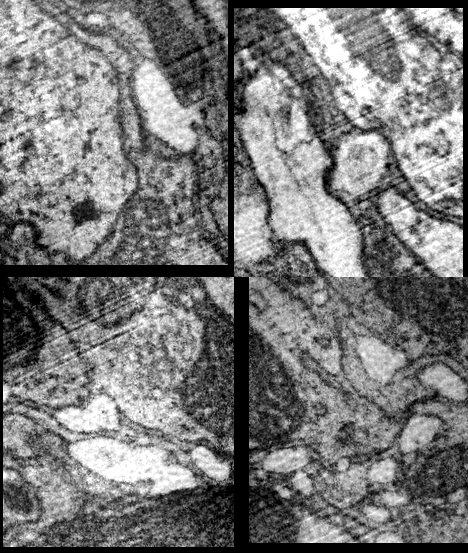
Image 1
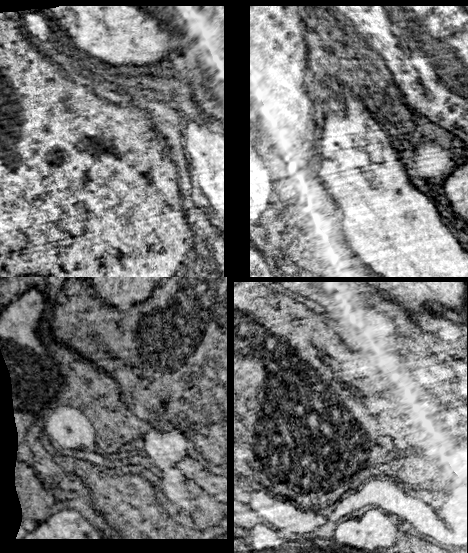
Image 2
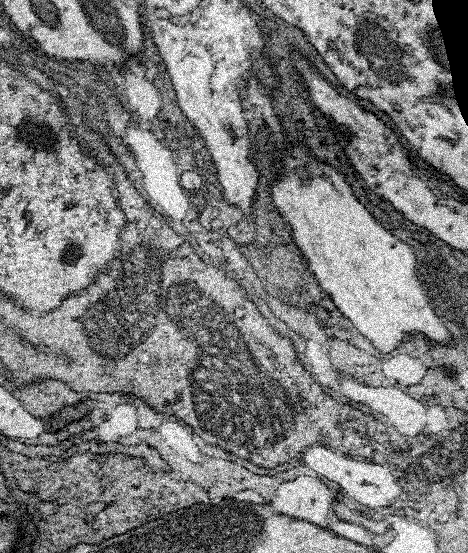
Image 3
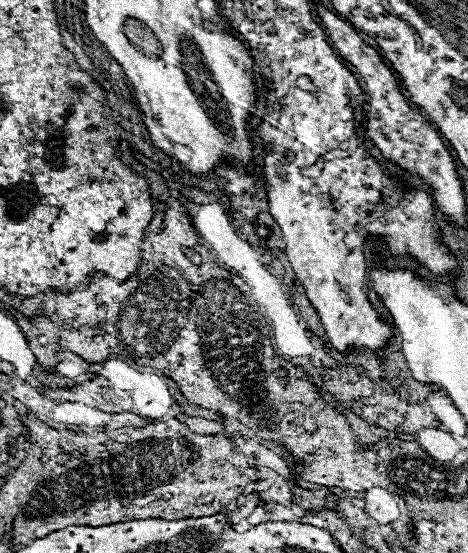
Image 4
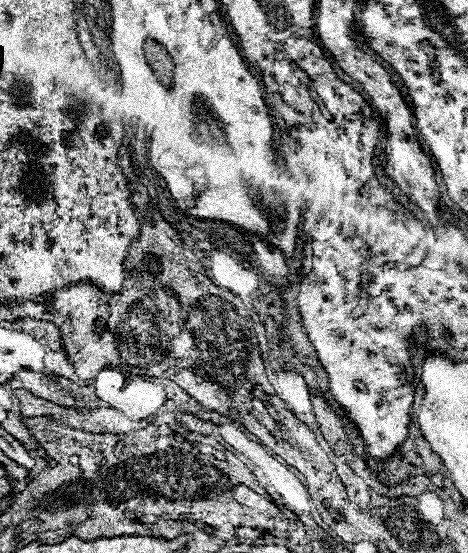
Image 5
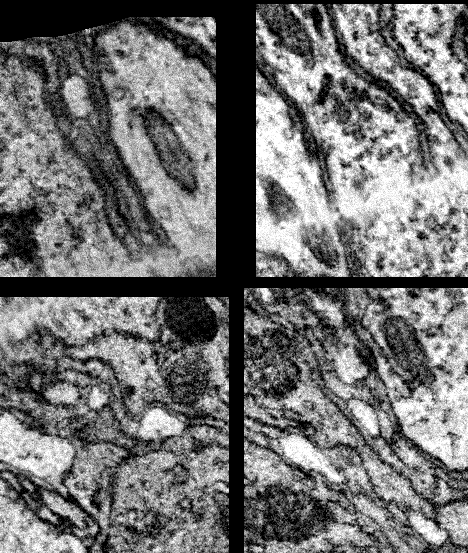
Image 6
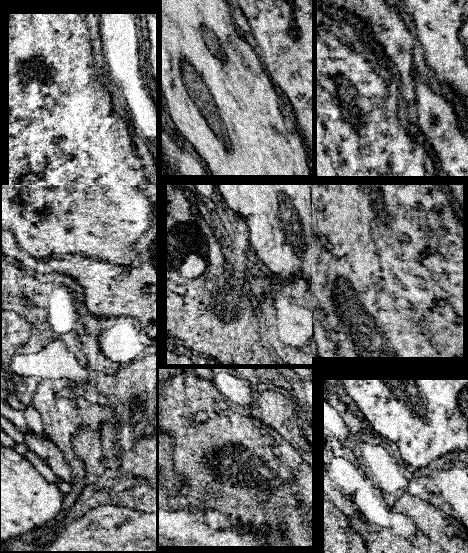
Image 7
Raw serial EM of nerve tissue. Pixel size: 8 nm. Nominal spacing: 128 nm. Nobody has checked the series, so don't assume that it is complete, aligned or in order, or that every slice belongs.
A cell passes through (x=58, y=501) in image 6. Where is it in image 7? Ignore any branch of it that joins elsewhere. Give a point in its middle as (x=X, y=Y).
(x=47, y=452)

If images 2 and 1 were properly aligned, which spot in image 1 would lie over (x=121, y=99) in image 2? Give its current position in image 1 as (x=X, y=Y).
(x=82, y=40)

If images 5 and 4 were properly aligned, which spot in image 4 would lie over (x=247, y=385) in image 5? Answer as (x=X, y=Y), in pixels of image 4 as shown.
(x=250, y=358)

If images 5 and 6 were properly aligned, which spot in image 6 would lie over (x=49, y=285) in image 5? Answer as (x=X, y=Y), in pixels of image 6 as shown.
(x=87, y=340)

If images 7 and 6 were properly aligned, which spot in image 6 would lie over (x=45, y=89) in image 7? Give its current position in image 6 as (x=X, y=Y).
(x=12, y=160)

